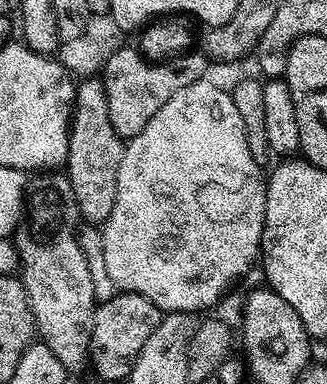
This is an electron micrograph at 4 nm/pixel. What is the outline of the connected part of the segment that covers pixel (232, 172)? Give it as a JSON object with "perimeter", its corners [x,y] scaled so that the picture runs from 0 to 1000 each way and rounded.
{"perimeter":[[[624,206],[602,216],[578,216],[578,227],[554,227],[554,237],[541,237],[541,247],[529,247],[529,258],[517,258],[517,268],[505,268],[505,279],[492,279],[492,289],[480,289],[480,299],[468,299],[468,310],[456,310],[456,320],[443,320],[443,331],[431,331],[431,341],[416,357],[398,359],[376,380],[376,411],[364,427],[358,445],[358,529],[346,529],[346,549],[333,560],[333,570],[312,589],[315,609],[315,651],[321,654],[321,695],[333,706],[333,727],[346,727],[355,755],[382,763],[428,763],[443,768],[443,779],[456,779],[456,789],[468,789],[498,815],[593,815],[618,818],[618,805],[633,805],[642,794],[657,794],[682,773],[682,760],[716,737],[728,721],[743,721],[768,701],[768,688],[783,688],[786,672],[798,659],[804,635],[804,583],[810,581],[810,518],[817,516],[817,477],[810,469],[807,443],[786,424],[774,424],[774,404],[761,393],[761,372],[749,352],[749,320],[737,320],[737,299],[725,292],[725,276],[713,271],[703,240],[691,229],[679,232],[670,221],[654,221],[642,206]]]}

